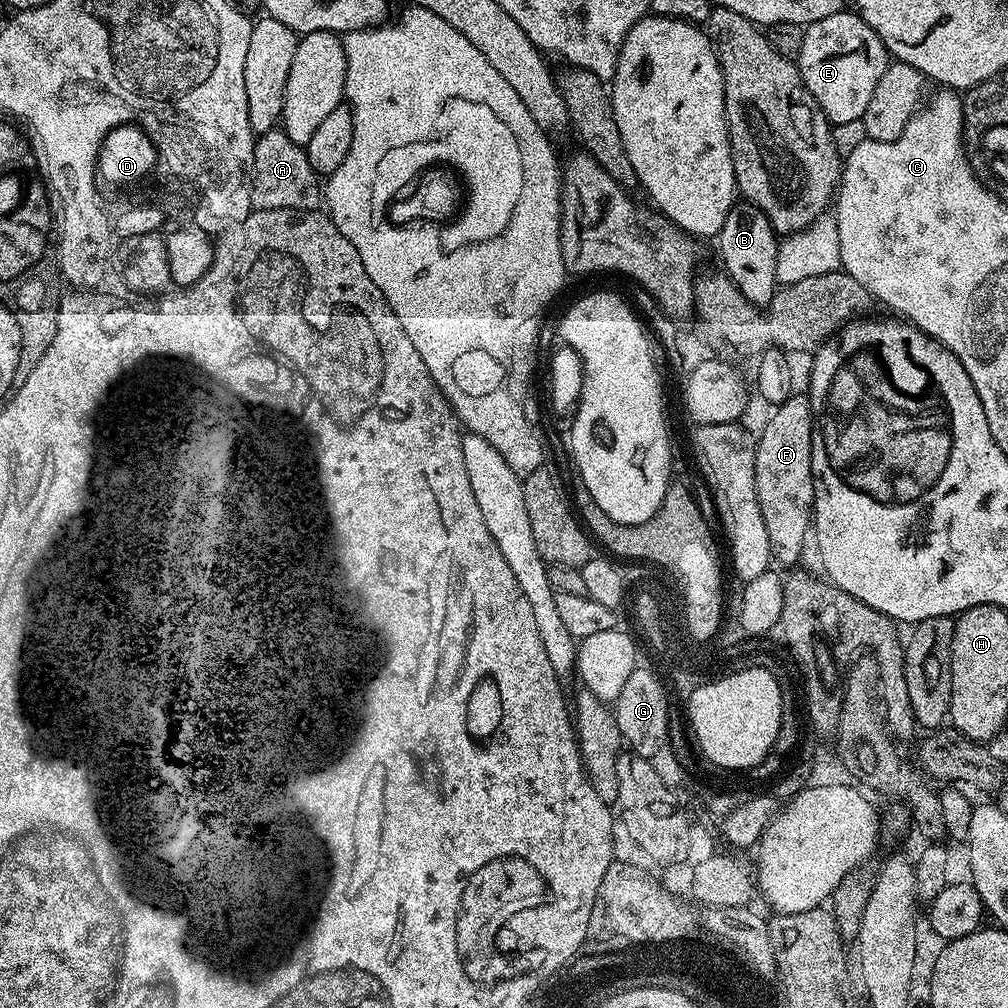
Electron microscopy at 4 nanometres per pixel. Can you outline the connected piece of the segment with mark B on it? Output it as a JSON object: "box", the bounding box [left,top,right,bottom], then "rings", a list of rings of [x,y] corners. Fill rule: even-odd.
{"box":[716,202,779,307],"rings":[[[738,202],[732,206],[716,237],[725,273],[738,286],[739,292],[756,307],[767,307],[778,291],[776,278],[779,241],[769,219],[747,202]]]}

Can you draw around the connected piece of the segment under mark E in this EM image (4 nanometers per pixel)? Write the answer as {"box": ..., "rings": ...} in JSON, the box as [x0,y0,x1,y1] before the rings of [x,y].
{"box":[798,10,889,126],"rings":[[[854,10],[835,12],[804,29],[798,57],[800,77],[833,126],[863,120],[866,106],[870,106],[870,98],[874,98],[874,89],[882,82],[889,63],[888,47]]]}

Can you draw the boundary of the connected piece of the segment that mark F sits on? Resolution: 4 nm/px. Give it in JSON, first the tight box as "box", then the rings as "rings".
{"box":[756,394,814,566],"rings":[[[792,394],[787,401],[775,409],[776,412],[764,424],[764,433],[756,440],[756,489],[758,502],[762,506],[762,522],[766,522],[766,535],[770,538],[773,561],[778,565],[796,566],[804,552],[804,539],[809,539],[810,525],[814,520],[812,499],[812,408],[803,395]]]}

